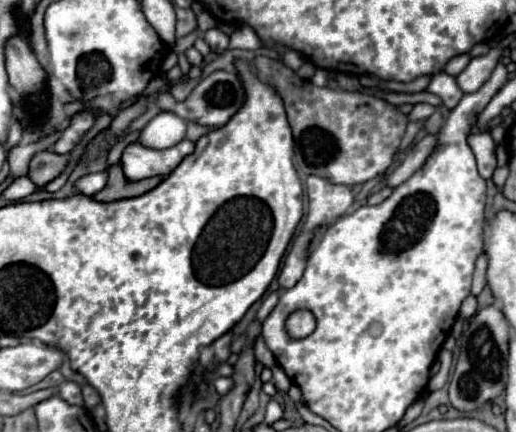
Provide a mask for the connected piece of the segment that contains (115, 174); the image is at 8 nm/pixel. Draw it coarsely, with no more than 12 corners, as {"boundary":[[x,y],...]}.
{"boundary":[[121,165],[109,167],[97,201],[119,201],[157,187],[161,177],[127,181]]}

